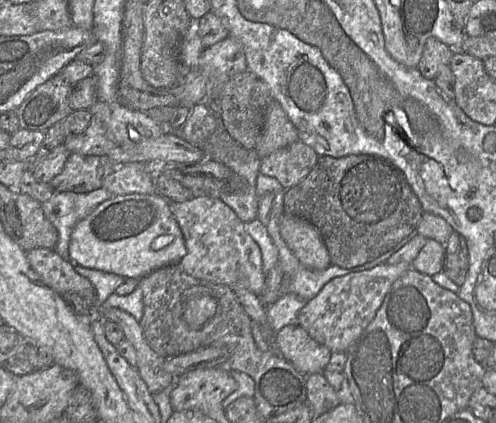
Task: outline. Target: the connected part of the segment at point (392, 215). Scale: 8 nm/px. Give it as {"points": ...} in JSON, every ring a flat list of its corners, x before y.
{"points":[[376,155,319,156,310,173,297,185,286,189,284,213,312,223,319,230,332,265,352,268,381,256,414,231,423,214,421,203,404,173,390,160]]}

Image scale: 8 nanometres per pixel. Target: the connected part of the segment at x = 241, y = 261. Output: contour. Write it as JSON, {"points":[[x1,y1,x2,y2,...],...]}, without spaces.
{"points":[[201,196,185,202,172,202,171,212,184,236,186,255,179,265,191,276,232,287,240,268,246,276,248,288,260,295,265,283,262,255,258,244,247,233,245,224,220,198]]}

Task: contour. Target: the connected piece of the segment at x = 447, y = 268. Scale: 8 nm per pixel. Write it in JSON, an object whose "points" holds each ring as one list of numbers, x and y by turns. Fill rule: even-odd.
{"points":[[456,231,445,244,443,272,458,286,461,286,469,269,467,244,464,237]]}

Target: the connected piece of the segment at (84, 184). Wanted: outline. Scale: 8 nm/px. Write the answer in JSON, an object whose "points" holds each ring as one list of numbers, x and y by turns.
{"points":[[71,153,62,172,58,174,50,184,54,192,87,193,101,188,104,180,112,174,116,168,116,165,107,155,87,156]]}

